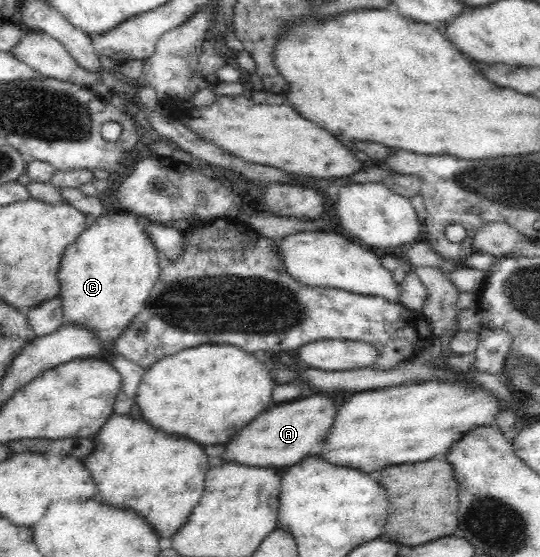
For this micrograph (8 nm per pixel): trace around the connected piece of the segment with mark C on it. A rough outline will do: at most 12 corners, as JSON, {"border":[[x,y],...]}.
{"border":[[137,215],[91,220],[58,270],[65,322],[110,346],[160,253]]}

